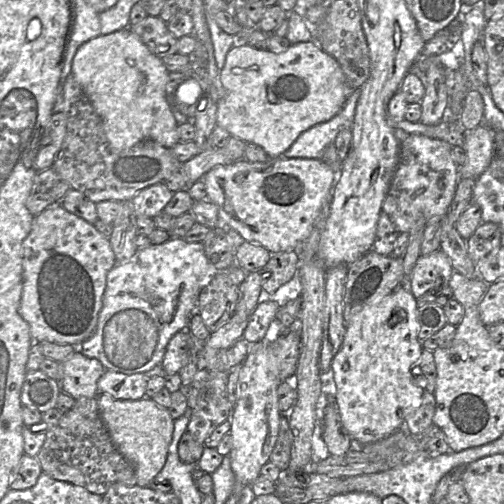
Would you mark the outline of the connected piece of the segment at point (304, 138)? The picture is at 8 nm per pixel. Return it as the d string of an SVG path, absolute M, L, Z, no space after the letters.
M360 88L352 89L337 115L302 132L280 157L321 159L326 147L335 142L339 131L352 128L359 97Z

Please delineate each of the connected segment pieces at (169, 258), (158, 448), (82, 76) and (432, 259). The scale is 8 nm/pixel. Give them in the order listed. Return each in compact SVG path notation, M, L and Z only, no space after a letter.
M170 238L162 244L151 244L150 247L138 251L132 258L124 263L117 263L108 273L106 290L103 296L103 306L99 313L98 323L94 334L81 343L80 346L74 346L75 352L82 353L88 358L95 358L101 362L106 370L119 372L123 374L138 374L145 373L156 365L162 363L167 345L170 339L179 331L189 329L190 319L197 313L198 298L203 287L211 280L211 278L218 272L206 257L203 243L186 242L183 238Z
M98 393L99 415L116 450L133 466L137 485L147 487L165 465L174 420L168 409L158 406L151 398L117 400L107 393Z
M129 28L99 35L80 45L73 58L71 73L101 118L112 152L129 149L143 140L153 140L166 148L179 143L178 124L165 91L169 72L162 59L154 55Z
M440 249L420 255L406 280L407 287L416 299L434 287L449 284L454 269L448 256Z

